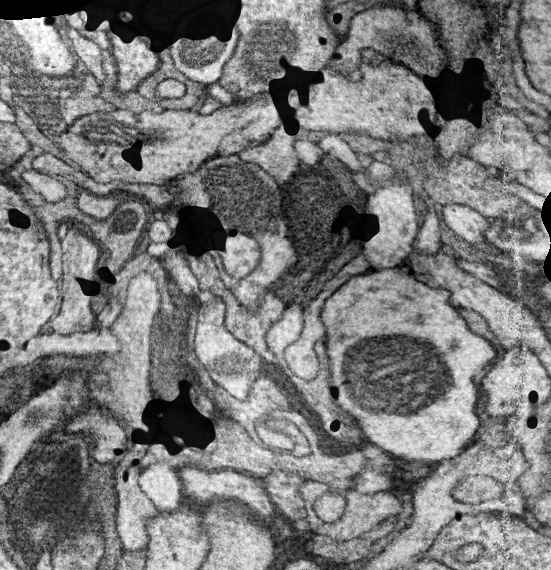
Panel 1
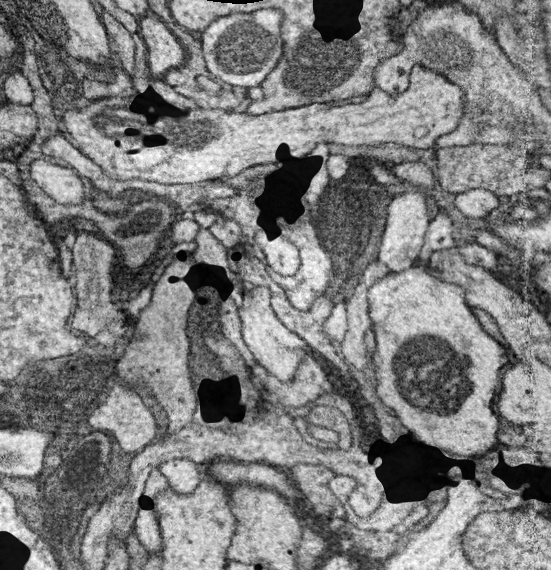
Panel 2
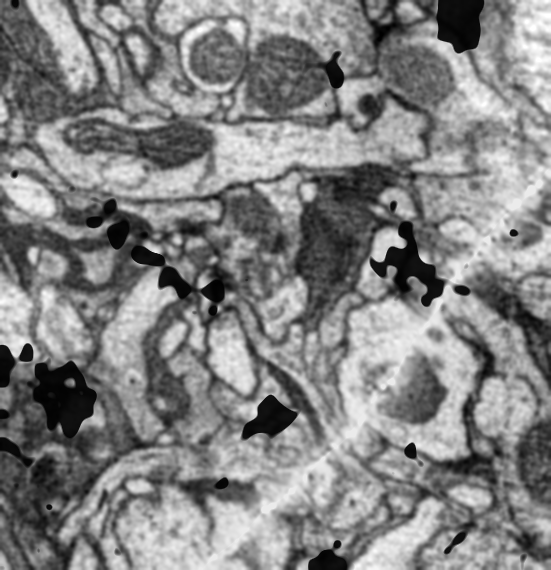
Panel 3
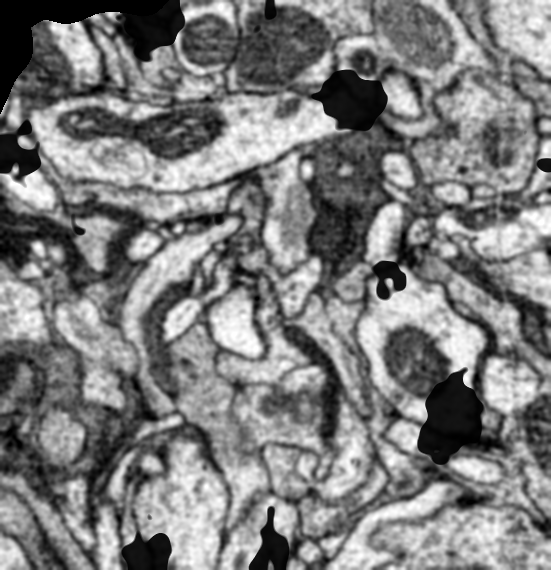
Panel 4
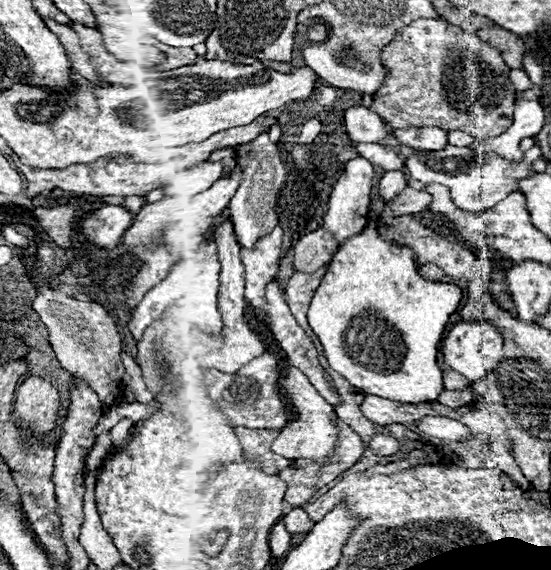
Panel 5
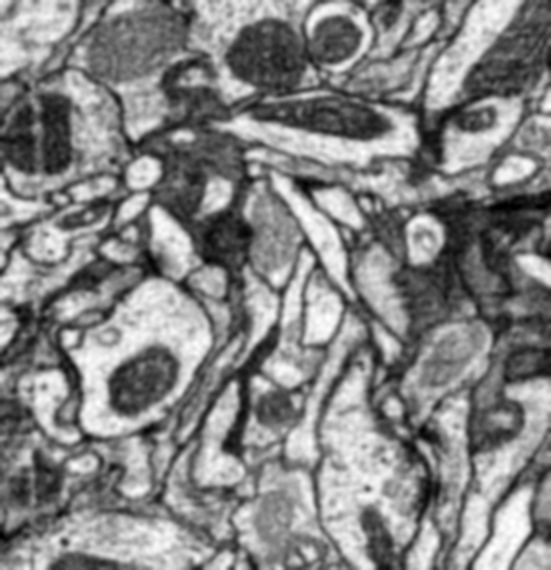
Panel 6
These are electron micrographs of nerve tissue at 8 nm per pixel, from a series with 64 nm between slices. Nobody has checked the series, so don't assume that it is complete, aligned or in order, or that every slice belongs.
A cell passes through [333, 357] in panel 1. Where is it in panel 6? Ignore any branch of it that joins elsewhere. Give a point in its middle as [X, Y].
[137, 363]

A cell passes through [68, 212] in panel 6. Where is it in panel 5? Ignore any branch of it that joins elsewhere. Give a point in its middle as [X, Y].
[478, 181]

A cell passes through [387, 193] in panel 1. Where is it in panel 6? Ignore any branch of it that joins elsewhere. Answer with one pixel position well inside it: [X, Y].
[170, 247]

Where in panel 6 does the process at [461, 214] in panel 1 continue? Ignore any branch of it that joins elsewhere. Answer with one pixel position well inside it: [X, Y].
[96, 187]

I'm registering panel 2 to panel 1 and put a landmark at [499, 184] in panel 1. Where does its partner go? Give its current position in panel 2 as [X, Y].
[518, 167]

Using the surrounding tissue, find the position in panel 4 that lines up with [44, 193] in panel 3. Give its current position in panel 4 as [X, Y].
[43, 185]

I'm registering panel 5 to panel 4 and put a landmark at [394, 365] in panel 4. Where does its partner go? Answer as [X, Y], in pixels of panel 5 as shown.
[351, 347]

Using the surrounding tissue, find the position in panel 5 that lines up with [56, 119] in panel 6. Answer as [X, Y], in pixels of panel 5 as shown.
[448, 62]

